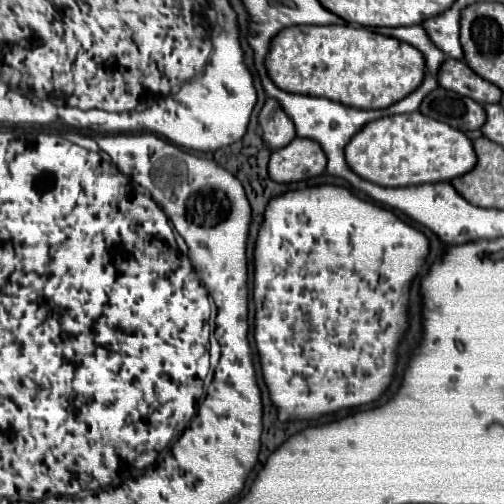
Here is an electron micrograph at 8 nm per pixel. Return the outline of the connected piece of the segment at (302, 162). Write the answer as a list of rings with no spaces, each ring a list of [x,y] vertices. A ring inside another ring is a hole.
[[[295,138],[289,146],[277,150],[269,158],[269,178],[279,184],[301,182],[323,174],[327,158],[317,142]]]

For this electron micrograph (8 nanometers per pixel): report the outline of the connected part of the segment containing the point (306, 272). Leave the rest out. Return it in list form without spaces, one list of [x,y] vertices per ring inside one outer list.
[[[313,186],[269,202],[255,248],[255,342],[281,422],[291,416],[319,418],[381,396],[391,382],[396,349],[408,329],[407,284],[412,284],[427,254],[429,240],[419,230],[341,186]]]

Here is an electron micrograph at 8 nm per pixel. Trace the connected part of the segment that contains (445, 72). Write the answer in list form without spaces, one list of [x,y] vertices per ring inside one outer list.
[[[445,58],[439,68],[437,82],[441,88],[453,90],[479,104],[497,104],[503,96],[503,92],[497,86],[479,78],[463,60]]]

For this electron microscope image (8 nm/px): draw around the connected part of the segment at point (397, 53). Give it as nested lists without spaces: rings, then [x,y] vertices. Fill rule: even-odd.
[[[293,26],[281,30],[267,52],[265,68],[273,84],[285,92],[323,96],[351,108],[387,108],[423,82],[421,52],[397,38],[375,34],[363,26]]]

